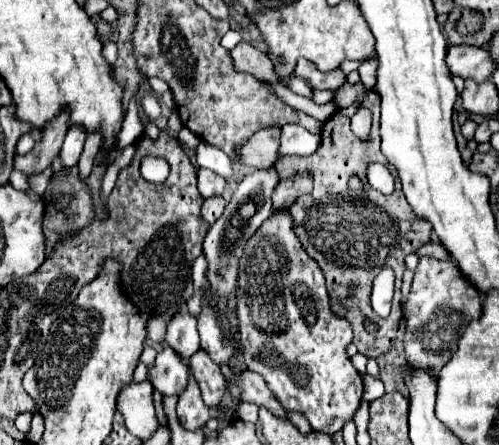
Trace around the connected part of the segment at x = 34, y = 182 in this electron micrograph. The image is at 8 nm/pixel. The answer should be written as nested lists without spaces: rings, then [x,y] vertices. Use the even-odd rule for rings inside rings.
[[[49,166],[49,168],[43,170],[41,174],[33,174],[33,176],[29,176],[29,188],[31,188],[33,192],[37,192],[37,194],[43,194],[45,188],[47,188],[47,184],[49,184],[51,174],[53,174],[53,170],[51,170],[51,166]]]

